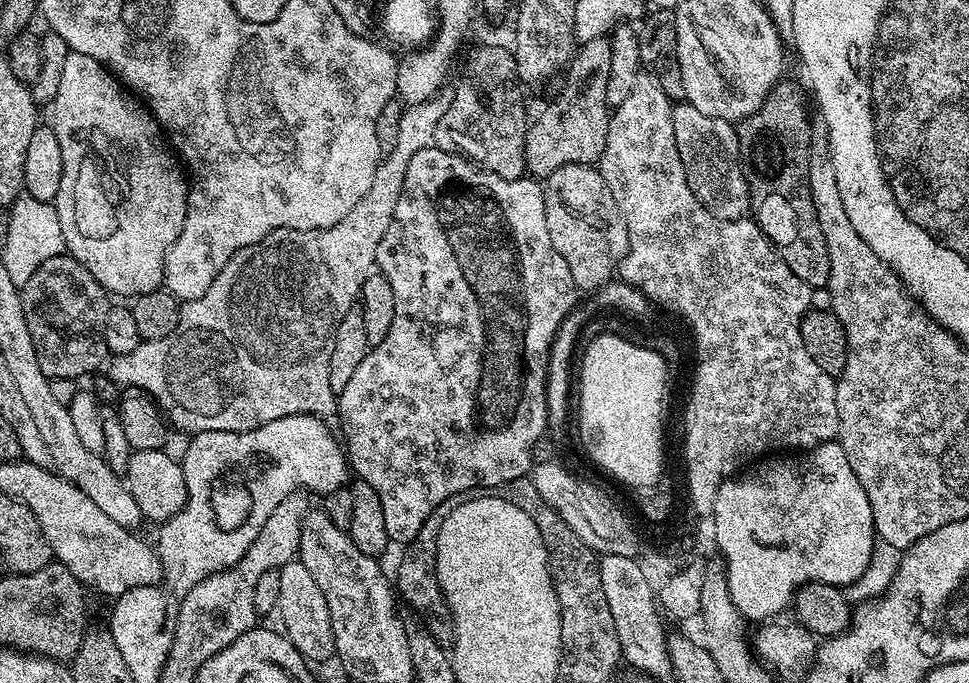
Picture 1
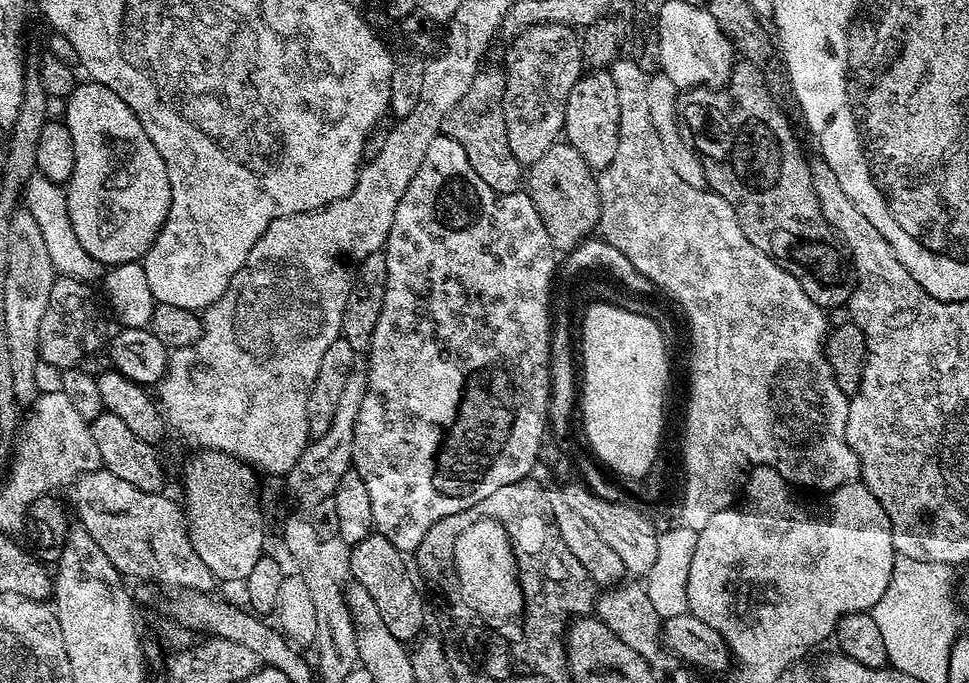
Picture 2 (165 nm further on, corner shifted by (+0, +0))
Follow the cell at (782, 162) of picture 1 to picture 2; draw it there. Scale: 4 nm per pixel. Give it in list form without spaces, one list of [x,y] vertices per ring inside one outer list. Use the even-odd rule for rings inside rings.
[[[741,59],[724,87],[687,89],[679,97],[678,115],[704,161],[707,187],[730,202],[746,238],[794,274],[817,306],[843,309],[854,287],[849,257],[822,214],[810,178],[809,157],[804,157],[760,72],[757,65]]]

